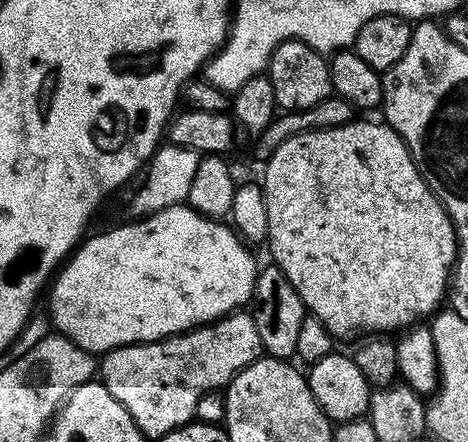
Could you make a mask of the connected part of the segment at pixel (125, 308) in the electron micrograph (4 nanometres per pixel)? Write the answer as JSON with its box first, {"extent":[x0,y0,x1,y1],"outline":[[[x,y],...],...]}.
{"extent":[46,203,258,354],"outline":[[[187,203],[175,204],[166,210],[158,210],[152,215],[147,215],[144,219],[125,223],[113,232],[104,232],[101,236],[89,235],[72,253],[67,263],[55,273],[51,281],[50,291],[47,293],[47,296],[49,295],[48,306],[46,306],[46,312],[51,317],[51,327],[59,335],[70,338],[70,342],[82,346],[82,350],[93,354],[103,354],[127,344],[150,344],[163,340],[165,336],[177,336],[179,332],[187,332],[190,328],[211,324],[214,320],[220,320],[226,315],[243,309],[253,299],[258,263],[256,264],[255,258],[252,257],[251,250],[253,249],[241,239],[234,227],[227,223],[224,225],[224,222],[219,219],[195,212],[188,207]]]}

